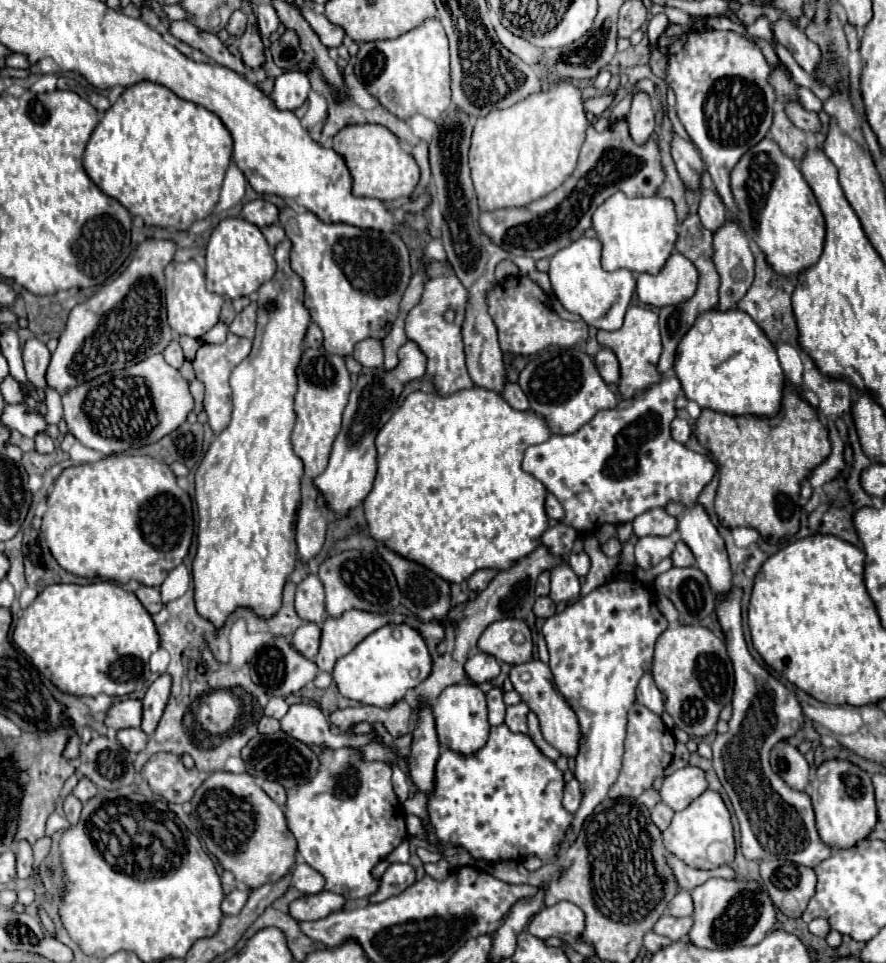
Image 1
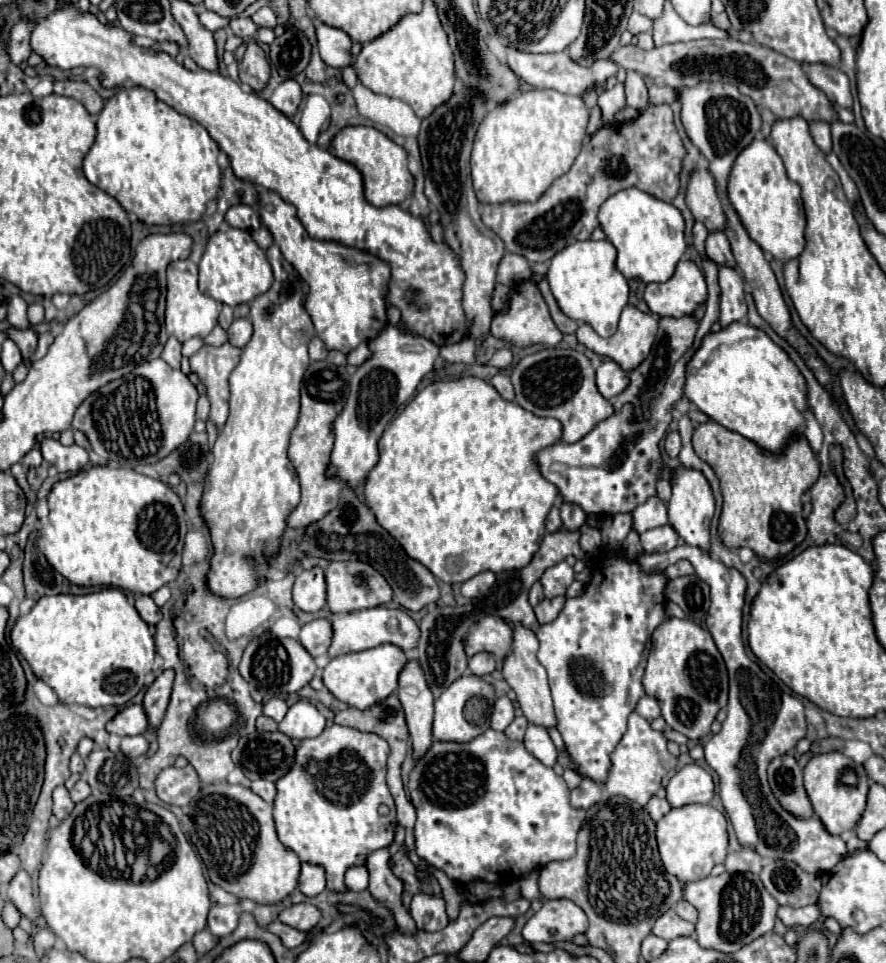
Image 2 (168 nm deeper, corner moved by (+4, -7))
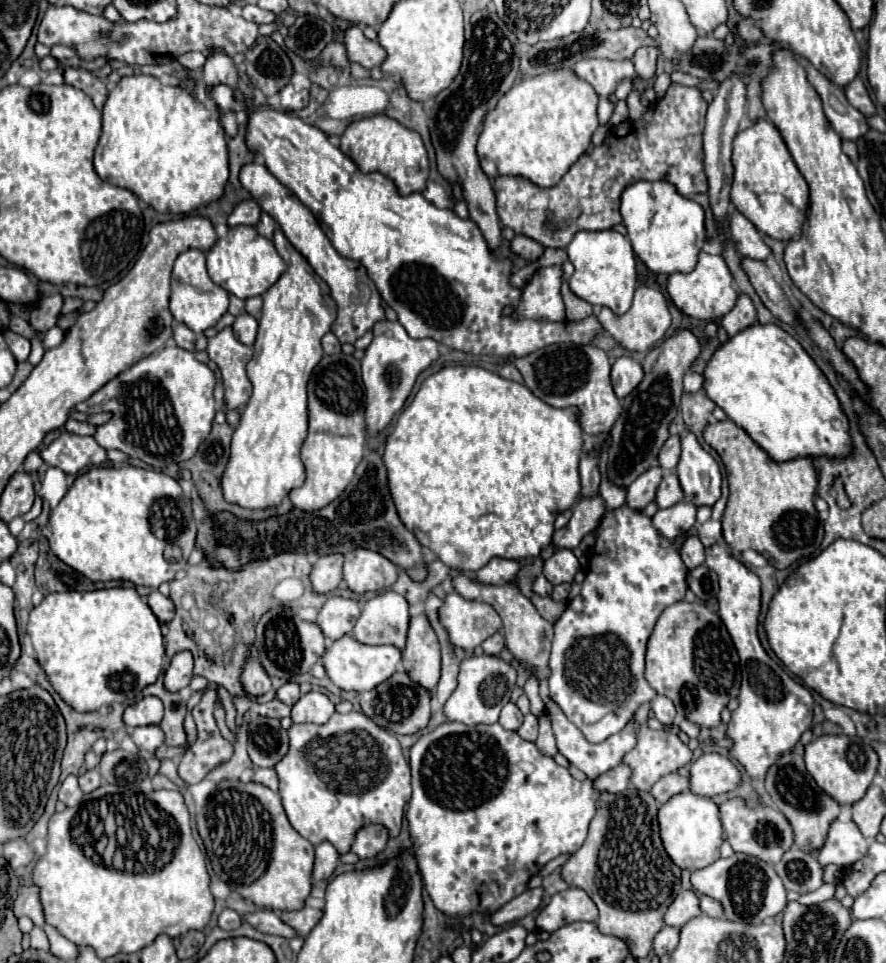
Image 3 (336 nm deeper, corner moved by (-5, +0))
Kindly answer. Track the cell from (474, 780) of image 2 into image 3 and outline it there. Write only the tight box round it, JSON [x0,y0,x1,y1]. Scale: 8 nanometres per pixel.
[406,721,598,917]

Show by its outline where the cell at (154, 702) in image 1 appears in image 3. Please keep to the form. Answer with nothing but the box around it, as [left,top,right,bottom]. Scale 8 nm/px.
[164,651,192,693]

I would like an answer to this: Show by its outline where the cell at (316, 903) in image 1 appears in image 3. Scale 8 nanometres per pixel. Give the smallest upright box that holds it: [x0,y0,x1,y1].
[280,905,322,937]

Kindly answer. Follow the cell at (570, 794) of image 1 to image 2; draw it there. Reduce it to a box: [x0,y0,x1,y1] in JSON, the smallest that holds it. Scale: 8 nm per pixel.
[571,778,603,808]

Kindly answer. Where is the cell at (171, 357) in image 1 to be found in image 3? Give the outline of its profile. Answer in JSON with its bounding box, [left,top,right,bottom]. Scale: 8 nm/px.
[174,323,196,351]

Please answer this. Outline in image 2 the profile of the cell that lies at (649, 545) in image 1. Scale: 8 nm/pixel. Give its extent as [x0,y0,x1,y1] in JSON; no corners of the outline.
[641,524,679,554]

